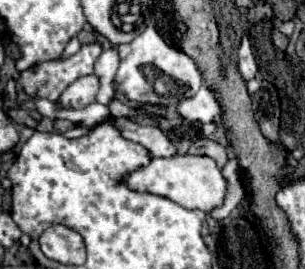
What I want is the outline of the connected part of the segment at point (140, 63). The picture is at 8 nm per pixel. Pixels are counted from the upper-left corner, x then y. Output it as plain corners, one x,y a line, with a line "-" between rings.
146,28
138,34
130,44
118,46
120,54
120,68
116,72
114,84
116,90
122,92
128,100
138,104
170,104
174,96
178,100
190,98
202,86
202,74
194,60
184,52
170,48
156,28

